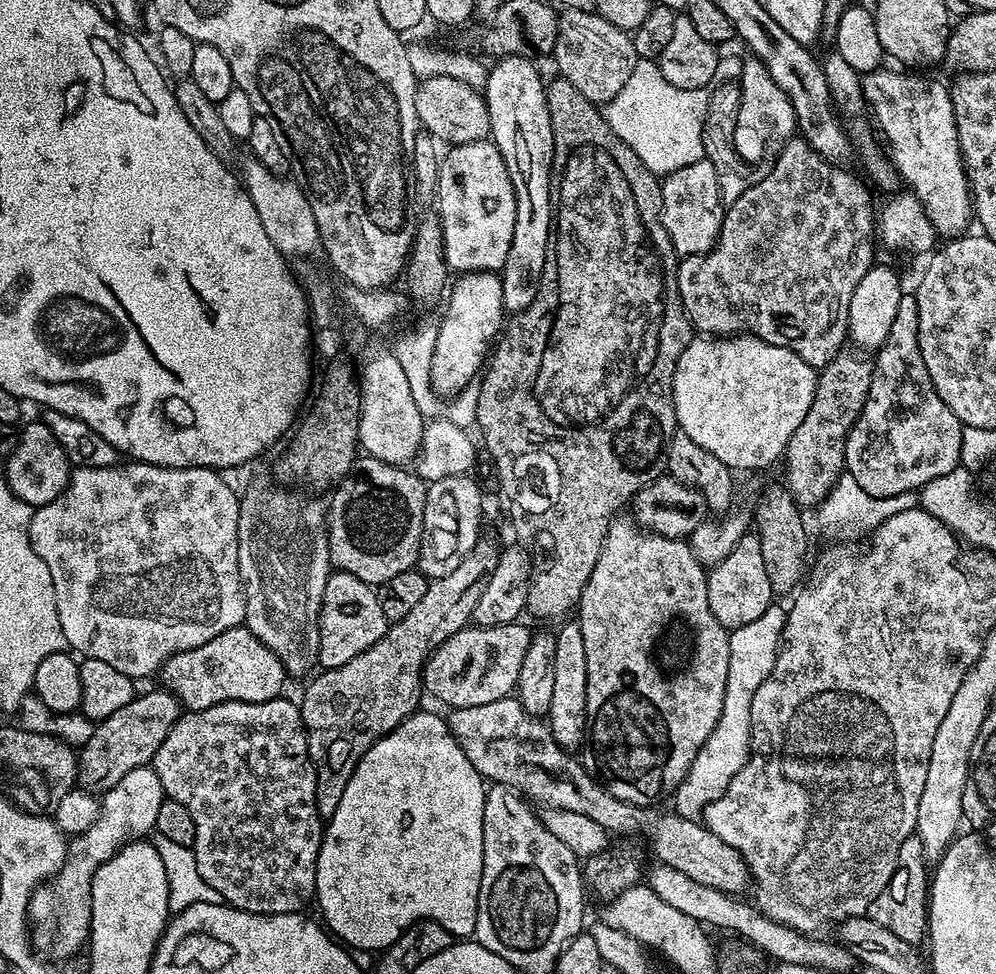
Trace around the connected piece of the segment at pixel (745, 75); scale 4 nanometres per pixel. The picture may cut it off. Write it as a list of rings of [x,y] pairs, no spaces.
[[[749,55],[738,77],[740,89],[740,106],[738,108],[738,122],[734,130],[734,146],[738,150],[741,160],[750,166],[757,166],[763,160],[771,161],[779,156],[785,144],[797,135],[796,115],[790,98],[770,78],[770,70],[759,58]]]

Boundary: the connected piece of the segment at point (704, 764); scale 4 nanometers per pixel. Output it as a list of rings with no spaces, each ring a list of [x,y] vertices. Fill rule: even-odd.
[[[775,607],[768,608],[758,622],[750,622],[750,626],[738,626],[729,631],[730,674],[726,674],[726,698],[722,714],[710,738],[706,738],[702,750],[698,750],[692,769],[688,771],[684,781],[676,787],[674,811],[678,816],[685,816],[687,820],[703,817],[706,806],[722,798],[734,774],[738,774],[738,770],[746,766],[752,747],[750,702],[758,686],[762,686],[762,682],[766,682],[766,678],[771,674],[784,635],[785,617],[781,613],[779,616],[776,611]]]

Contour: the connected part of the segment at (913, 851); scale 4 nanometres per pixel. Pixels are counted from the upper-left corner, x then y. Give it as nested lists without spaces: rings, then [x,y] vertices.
[[[915,834],[902,842],[902,850],[898,850],[898,862],[886,890],[874,898],[868,908],[868,917],[878,926],[890,930],[902,942],[910,942],[917,946],[925,943],[928,934],[928,894],[930,891],[930,864],[924,859],[922,842]]]

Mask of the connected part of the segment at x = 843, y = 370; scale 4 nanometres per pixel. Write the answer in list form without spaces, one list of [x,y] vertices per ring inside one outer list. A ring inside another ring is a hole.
[[[841,350],[825,368],[819,369],[814,402],[810,402],[810,410],[806,410],[802,426],[794,430],[782,457],[783,479],[788,493],[802,510],[815,509],[828,497],[840,477],[845,475],[846,438],[862,414],[862,406],[866,406],[872,365],[873,361],[859,351]]]

